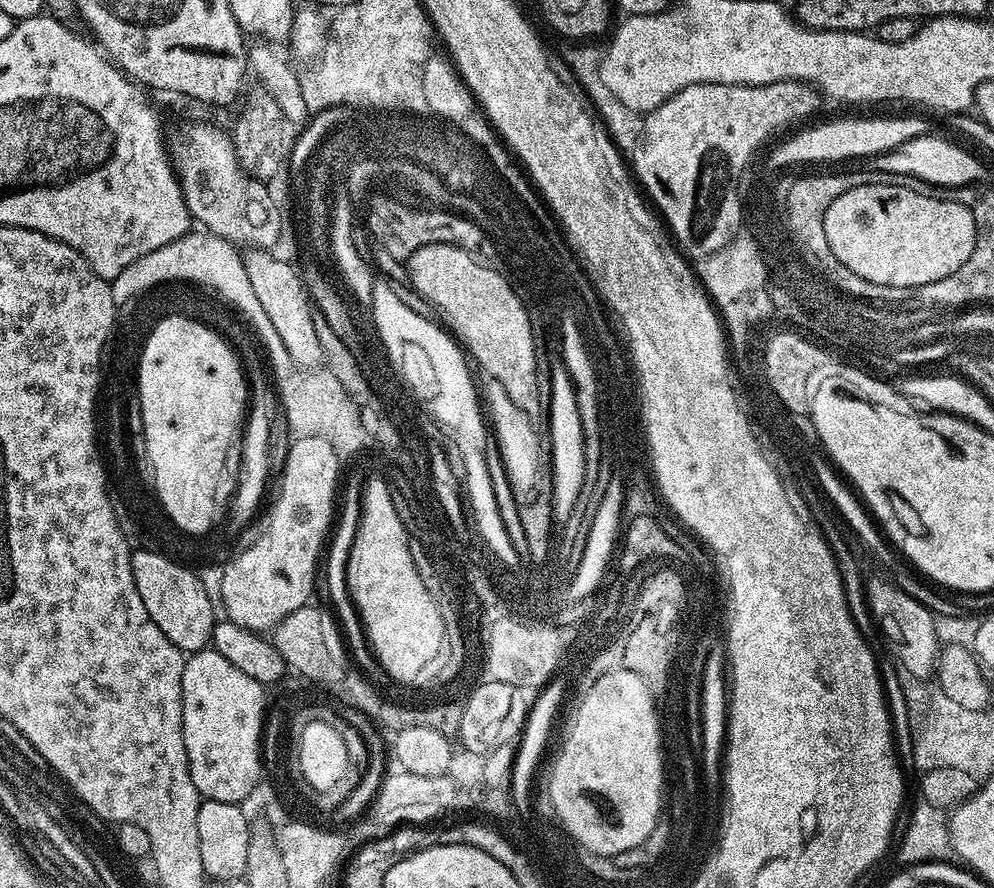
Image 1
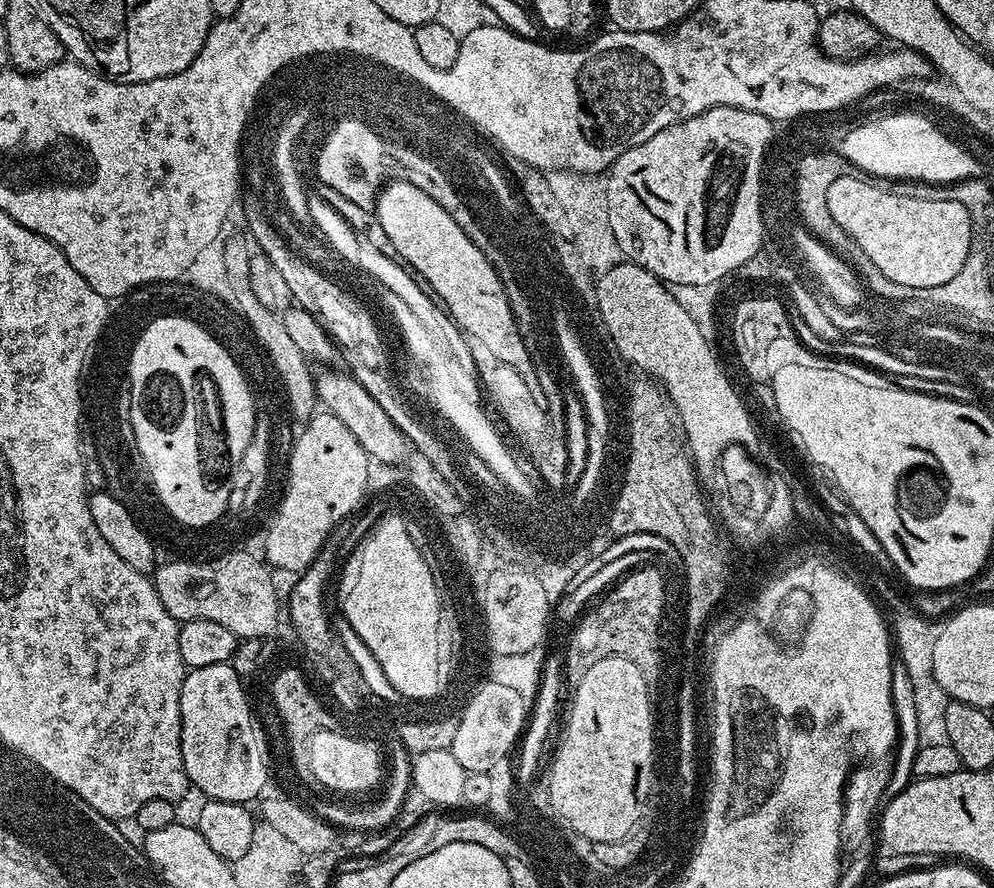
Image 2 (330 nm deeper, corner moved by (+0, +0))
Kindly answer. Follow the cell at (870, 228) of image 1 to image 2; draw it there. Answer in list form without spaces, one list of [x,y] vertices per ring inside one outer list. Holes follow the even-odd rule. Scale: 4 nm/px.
[[[855,174],[842,176],[830,184],[826,202],[836,223],[891,281],[908,287],[943,286],[950,282],[950,278],[954,278],[954,274],[962,270],[962,262],[966,262],[966,254],[970,250],[974,221],[966,206],[962,206],[962,202],[925,202],[915,198],[902,198],[887,187],[879,188],[876,185],[879,183],[867,184],[866,181],[868,180]]]

